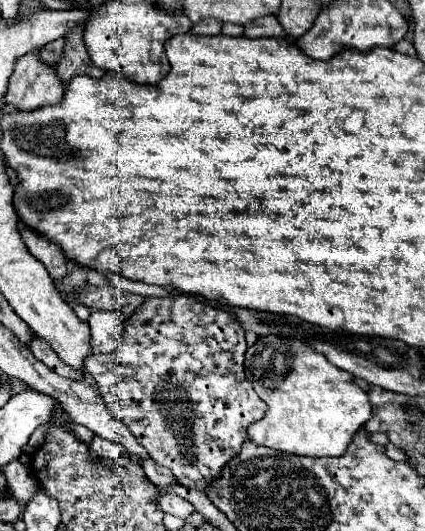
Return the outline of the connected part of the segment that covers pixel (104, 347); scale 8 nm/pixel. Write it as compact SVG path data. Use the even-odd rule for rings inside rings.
M93 311L89 317L91 327L91 351L93 353L113 353L121 343L121 333L125 325L123 313L117 311Z

